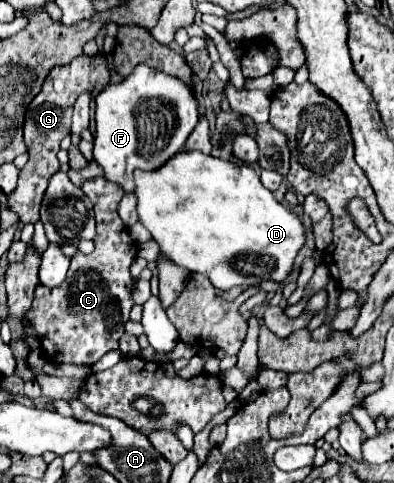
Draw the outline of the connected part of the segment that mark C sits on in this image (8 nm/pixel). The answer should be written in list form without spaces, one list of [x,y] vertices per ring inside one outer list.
[[[103,177],[89,179],[83,183],[83,191],[93,201],[93,211],[97,219],[97,235],[93,240],[95,251],[91,255],[83,255],[77,251],[71,257],[71,267],[67,273],[67,279],[55,287],[43,287],[39,285],[35,289],[35,299],[31,309],[23,315],[23,325],[31,325],[37,333],[43,349],[57,349],[57,363],[95,363],[99,357],[103,357],[107,351],[119,347],[119,337],[125,333],[125,323],[129,321],[129,311],[133,307],[131,291],[133,291],[133,277],[130,267],[133,259],[137,257],[137,245],[131,241],[125,223],[117,215],[117,205],[123,197],[123,189],[113,181],[107,181]]]

